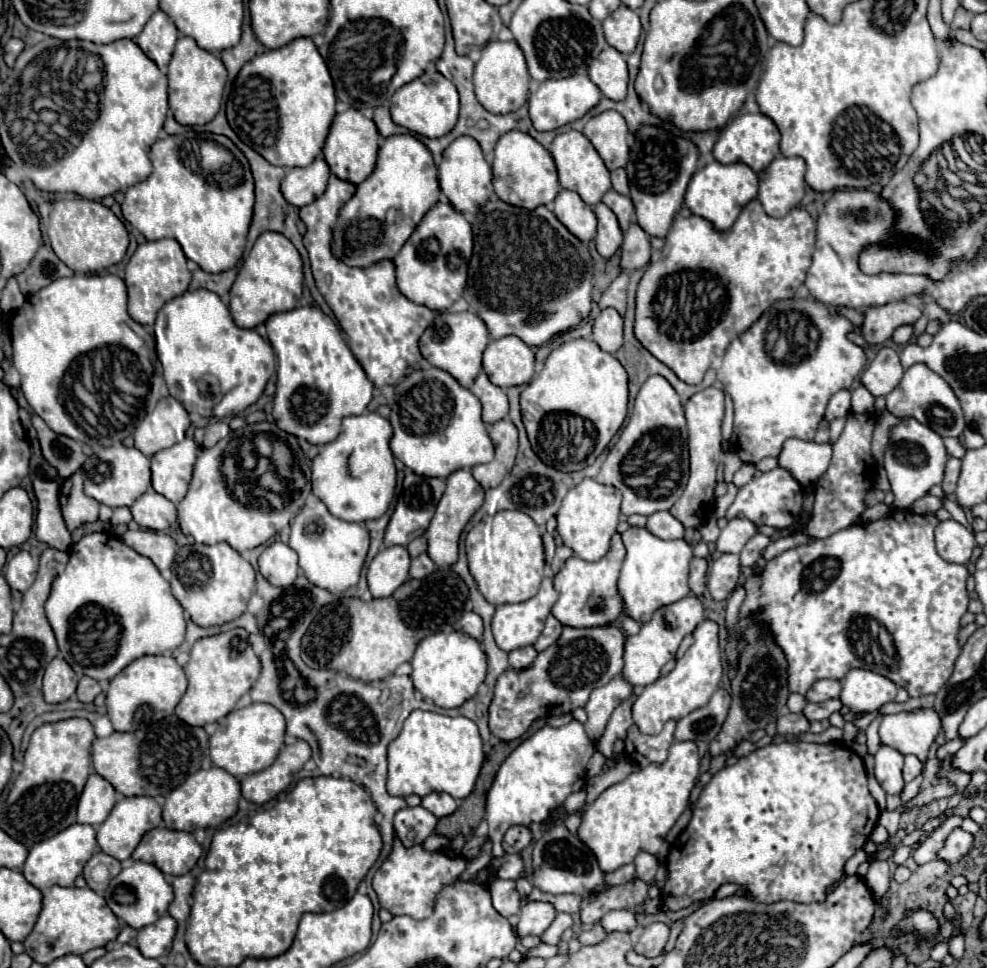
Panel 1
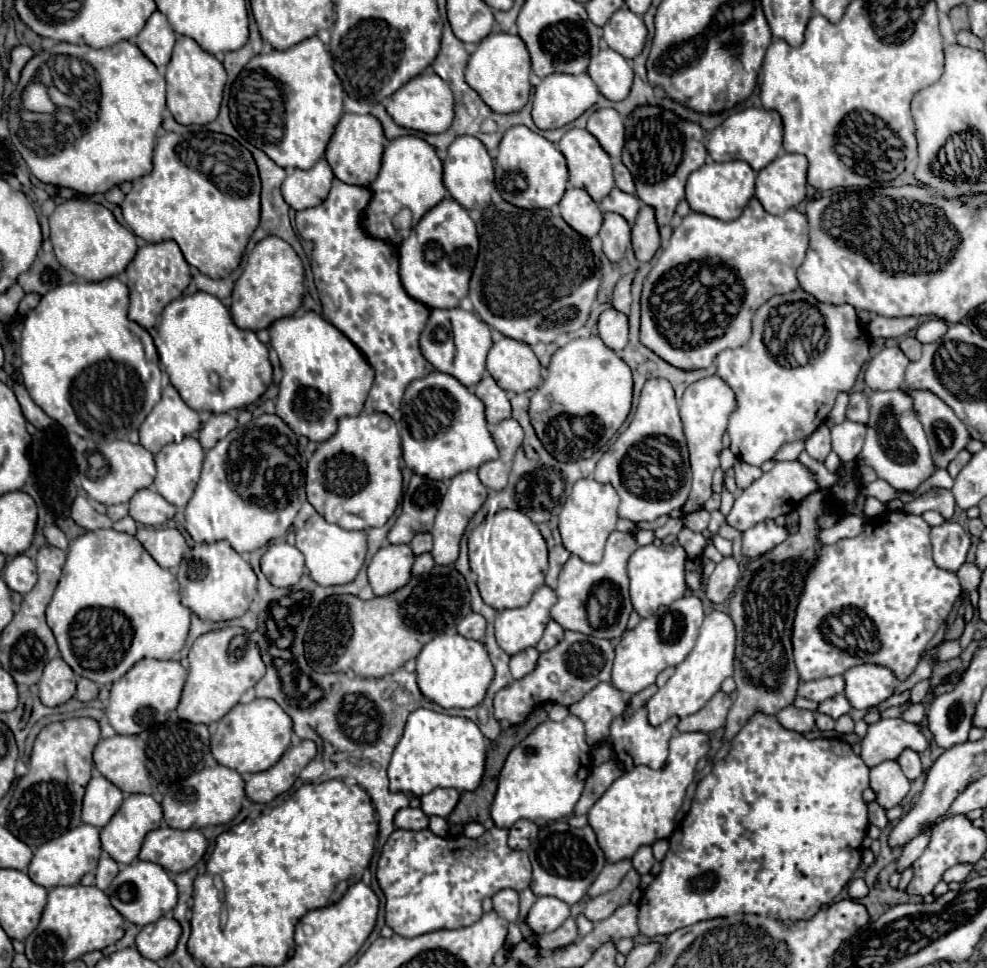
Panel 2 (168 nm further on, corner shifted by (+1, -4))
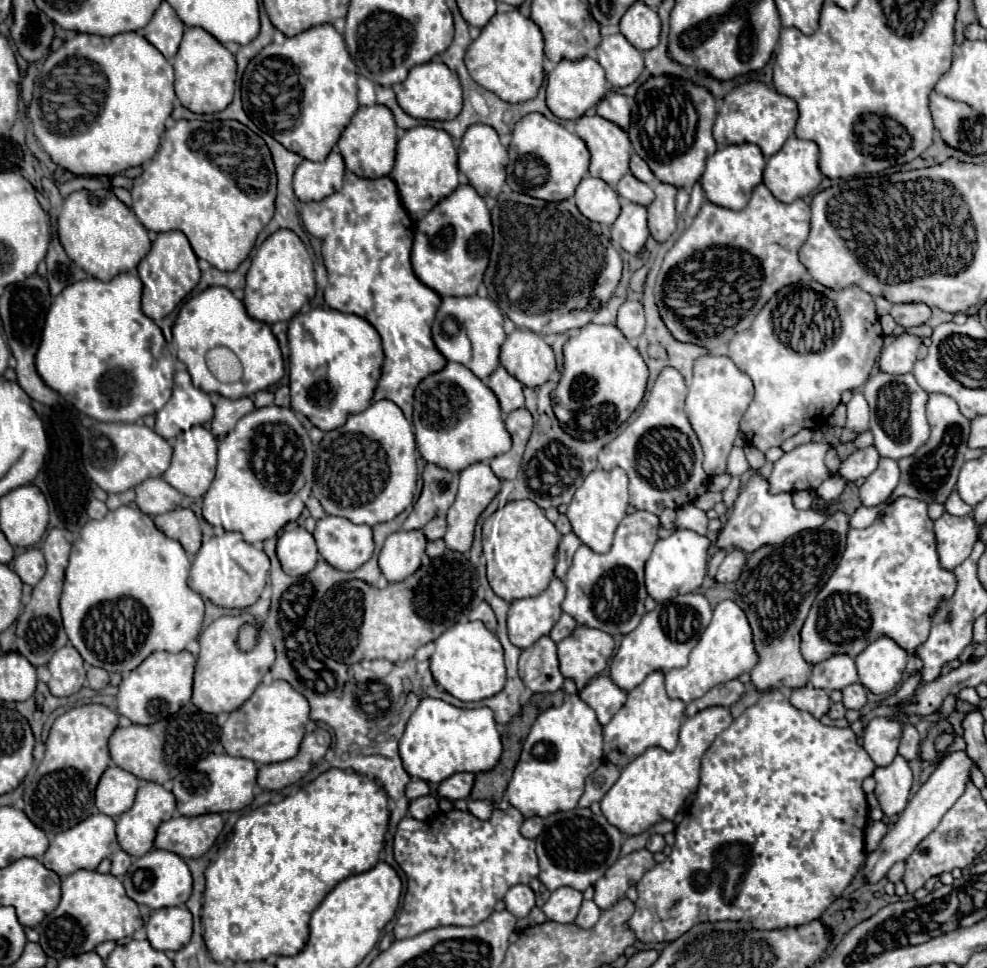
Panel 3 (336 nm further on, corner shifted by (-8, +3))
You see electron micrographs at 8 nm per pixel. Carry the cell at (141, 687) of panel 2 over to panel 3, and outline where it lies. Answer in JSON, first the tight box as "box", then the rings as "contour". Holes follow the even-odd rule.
{"box":[118,651,196,725],"contour":[[[188,651],[152,653],[122,679],[118,691],[118,713],[136,725],[152,725],[168,715],[174,715],[192,697],[194,663],[196,659]]]}

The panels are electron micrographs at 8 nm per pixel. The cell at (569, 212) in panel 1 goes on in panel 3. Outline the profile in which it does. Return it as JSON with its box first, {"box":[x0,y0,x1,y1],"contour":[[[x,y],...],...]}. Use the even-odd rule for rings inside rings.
{"box":[574,175,620,225],"contour":[[[586,175],[576,187],[574,201],[586,219],[594,219],[602,225],[612,225],[620,213],[618,193],[602,179]]]}

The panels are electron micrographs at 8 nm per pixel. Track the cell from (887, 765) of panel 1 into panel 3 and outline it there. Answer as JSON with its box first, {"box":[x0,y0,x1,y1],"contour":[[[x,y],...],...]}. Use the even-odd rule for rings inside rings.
{"box":[874,755,912,817],"contour":[[[896,755],[896,759],[888,767],[878,767],[874,771],[876,779],[876,797],[880,801],[882,811],[892,817],[898,815],[910,797],[912,789],[912,769],[902,755]]]}

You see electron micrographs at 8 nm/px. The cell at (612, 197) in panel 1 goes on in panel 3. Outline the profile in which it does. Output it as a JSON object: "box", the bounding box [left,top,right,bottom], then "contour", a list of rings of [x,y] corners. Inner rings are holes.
{"box":[614,173,654,207],"contour":[[[626,173],[626,175],[618,181],[618,185],[616,185],[614,189],[616,189],[616,193],[618,193],[622,199],[628,199],[628,201],[638,203],[638,205],[644,205],[644,207],[648,207],[648,205],[654,201],[654,191],[652,191],[646,183],[638,181],[632,173]]]}

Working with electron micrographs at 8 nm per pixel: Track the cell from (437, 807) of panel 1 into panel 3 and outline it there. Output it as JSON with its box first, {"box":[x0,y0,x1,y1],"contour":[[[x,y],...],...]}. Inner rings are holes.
{"box":[438,773,474,801],"contour":[[[458,773],[452,775],[450,779],[442,781],[438,785],[438,797],[448,799],[448,801],[458,801],[458,799],[468,799],[470,791],[474,785],[474,775],[472,773]]]}

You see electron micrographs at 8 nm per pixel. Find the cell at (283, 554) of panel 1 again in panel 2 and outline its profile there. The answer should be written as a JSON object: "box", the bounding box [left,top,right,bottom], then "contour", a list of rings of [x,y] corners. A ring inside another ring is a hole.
{"box":[261,540,303,586],"contour":[[[285,540],[273,542],[261,558],[261,570],[273,586],[293,586],[303,574],[303,554]]]}

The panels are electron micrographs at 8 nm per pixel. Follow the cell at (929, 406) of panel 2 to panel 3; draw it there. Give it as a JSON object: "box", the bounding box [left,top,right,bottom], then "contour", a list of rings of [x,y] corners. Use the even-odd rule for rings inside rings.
{"box":[892,393,970,503],"contour":[[[930,393],[926,411],[928,411],[930,427],[932,427],[930,439],[912,457],[904,457],[898,461],[900,483],[892,491],[892,497],[906,495],[906,497],[912,497],[912,499],[918,499],[924,503],[932,503],[932,501],[944,503],[956,485],[960,467],[964,463],[964,453],[968,451],[966,441],[970,435],[970,421],[960,413],[954,399],[950,399],[948,395],[942,395],[942,393]]]}

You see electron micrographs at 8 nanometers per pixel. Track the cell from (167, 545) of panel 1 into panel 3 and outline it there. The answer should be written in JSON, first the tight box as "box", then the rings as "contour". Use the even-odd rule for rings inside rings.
{"box":[154,509,202,555],"contour":[[[174,509],[154,517],[154,525],[170,539],[178,541],[186,553],[194,555],[200,549],[202,531],[196,515],[190,509]]]}

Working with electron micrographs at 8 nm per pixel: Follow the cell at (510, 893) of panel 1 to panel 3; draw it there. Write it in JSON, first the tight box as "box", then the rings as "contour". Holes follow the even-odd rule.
{"box":[504,885,536,917],"contour":[[[514,885],[504,895],[504,903],[506,903],[506,909],[512,915],[526,917],[532,911],[532,907],[536,905],[536,897],[534,897],[534,891],[528,885]]]}

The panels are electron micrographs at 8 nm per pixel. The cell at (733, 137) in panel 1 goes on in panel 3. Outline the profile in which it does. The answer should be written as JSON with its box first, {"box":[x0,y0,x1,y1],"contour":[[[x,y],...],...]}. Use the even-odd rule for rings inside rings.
{"box":[714,81,798,157],"contour":[[[750,81],[746,85],[736,87],[732,93],[724,97],[714,123],[714,139],[718,145],[754,143],[760,147],[764,157],[770,157],[774,155],[774,151],[780,151],[782,143],[786,143],[786,139],[794,133],[796,119],[798,119],[798,109],[790,97],[770,91],[762,83]]]}

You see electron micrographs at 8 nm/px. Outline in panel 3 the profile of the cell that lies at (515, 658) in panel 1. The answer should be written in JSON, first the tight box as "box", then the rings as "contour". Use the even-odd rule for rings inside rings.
{"box":[520,637,564,693],"contour":[[[542,637],[522,651],[520,679],[530,691],[538,693],[552,693],[564,687],[564,677],[558,669],[556,643],[550,637]]]}

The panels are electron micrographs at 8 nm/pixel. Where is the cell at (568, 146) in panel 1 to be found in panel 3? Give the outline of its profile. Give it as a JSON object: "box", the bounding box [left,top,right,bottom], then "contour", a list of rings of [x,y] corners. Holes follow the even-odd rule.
{"box":[574,115,632,187],"contour":[[[598,115],[580,117],[574,133],[590,151],[588,173],[614,187],[628,173],[632,153],[628,133]]]}

